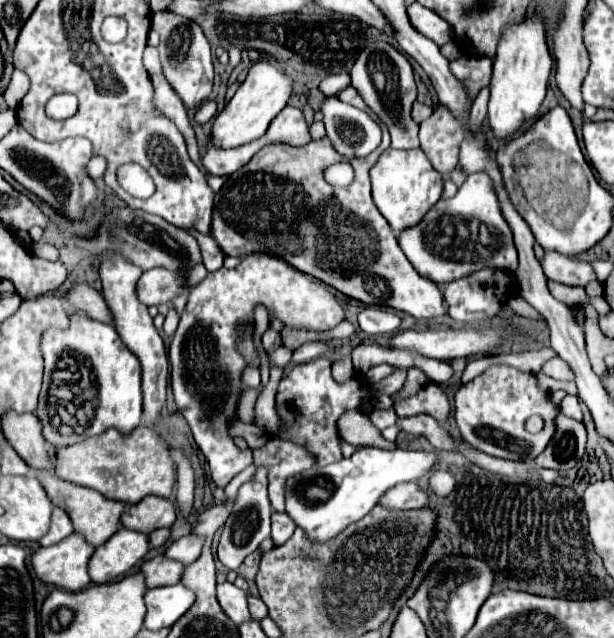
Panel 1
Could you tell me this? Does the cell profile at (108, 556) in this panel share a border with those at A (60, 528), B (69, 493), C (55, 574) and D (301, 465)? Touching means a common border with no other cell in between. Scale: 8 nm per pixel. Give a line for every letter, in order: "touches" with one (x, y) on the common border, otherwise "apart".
A: apart
B: touches (109, 537)
C: touches (88, 566)
D: apart

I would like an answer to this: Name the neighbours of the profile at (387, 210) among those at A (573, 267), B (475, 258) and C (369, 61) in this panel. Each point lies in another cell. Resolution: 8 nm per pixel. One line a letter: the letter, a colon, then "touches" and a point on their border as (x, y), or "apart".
A: apart
B: touches (421, 217)
C: touches (404, 149)

